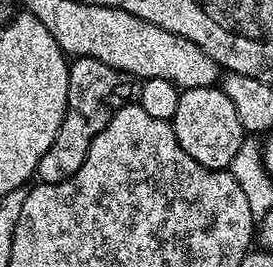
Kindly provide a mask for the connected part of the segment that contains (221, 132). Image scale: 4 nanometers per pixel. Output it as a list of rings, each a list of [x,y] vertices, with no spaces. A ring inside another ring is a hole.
[[[219,86],[184,89],[171,123],[175,138],[179,138],[179,146],[183,146],[195,162],[208,168],[228,169],[235,154],[239,154],[239,146],[247,139],[246,130],[239,122],[239,114],[235,114],[235,105]]]

